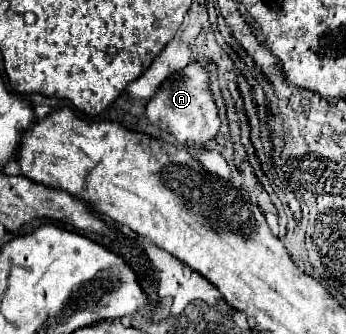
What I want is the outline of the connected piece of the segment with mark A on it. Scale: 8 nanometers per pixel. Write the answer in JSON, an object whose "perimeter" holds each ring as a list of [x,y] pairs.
{"perimeter":[[[191,63],[179,73],[173,73],[169,79],[165,79],[161,89],[147,103],[147,119],[163,131],[175,135],[177,143],[187,149],[201,149],[207,141],[215,139],[219,131],[219,117],[203,65]]]}

